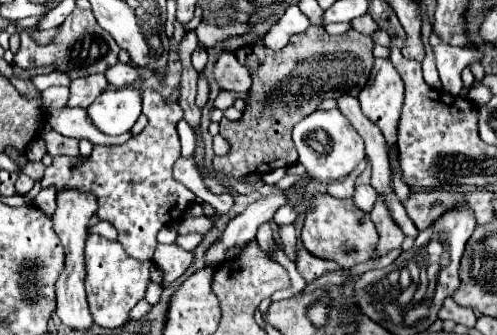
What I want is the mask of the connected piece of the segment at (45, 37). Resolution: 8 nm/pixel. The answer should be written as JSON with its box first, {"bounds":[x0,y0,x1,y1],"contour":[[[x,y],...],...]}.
{"bounds":[29,27,59,45],"contour":[[[55,27],[55,29],[47,29],[47,31],[37,31],[37,29],[29,29],[29,33],[31,33],[31,37],[39,43],[39,45],[49,45],[55,37],[57,37],[57,33],[59,33],[59,27]]]}

